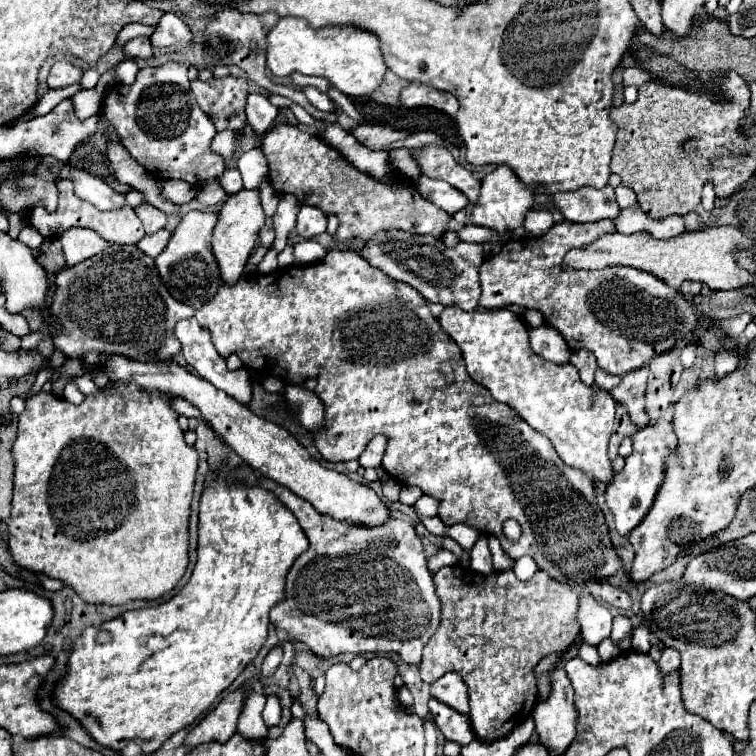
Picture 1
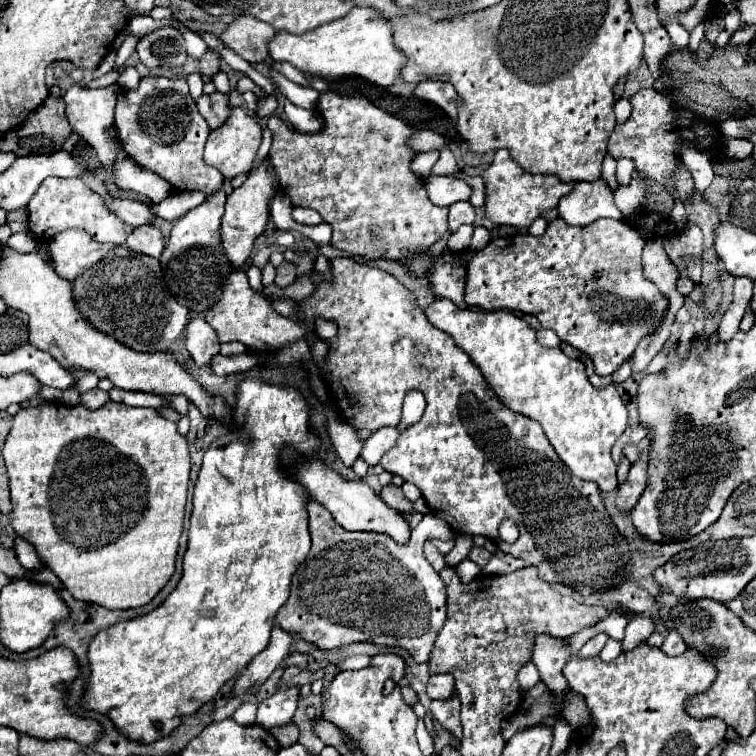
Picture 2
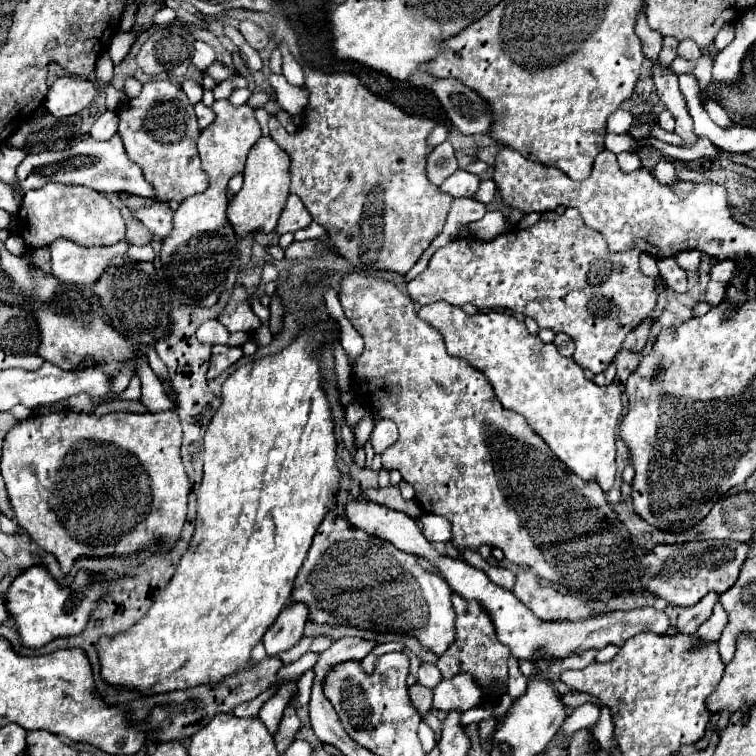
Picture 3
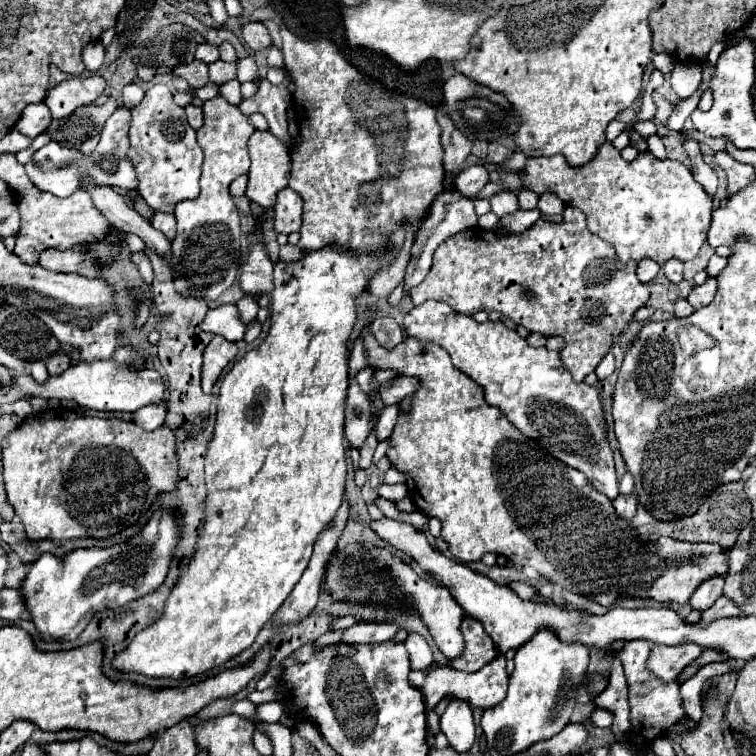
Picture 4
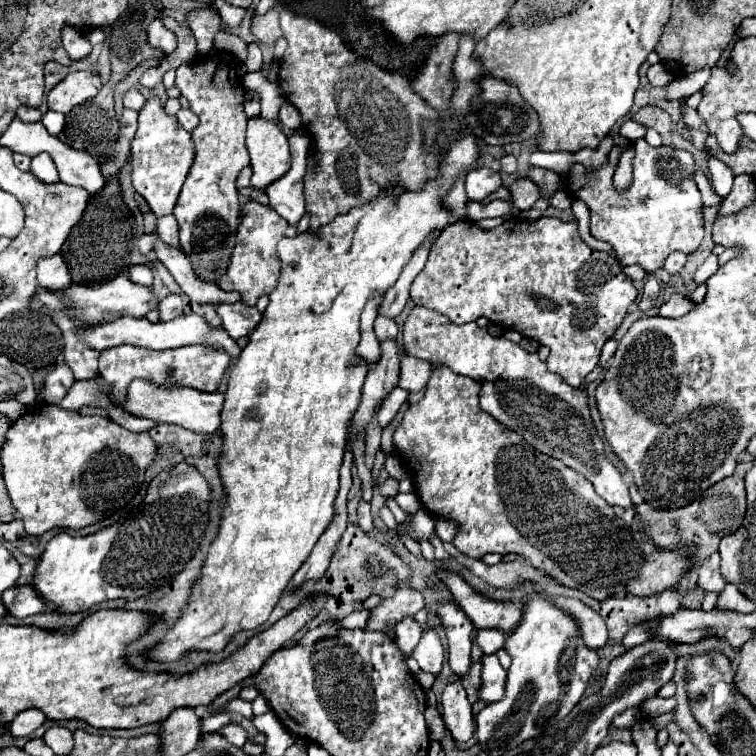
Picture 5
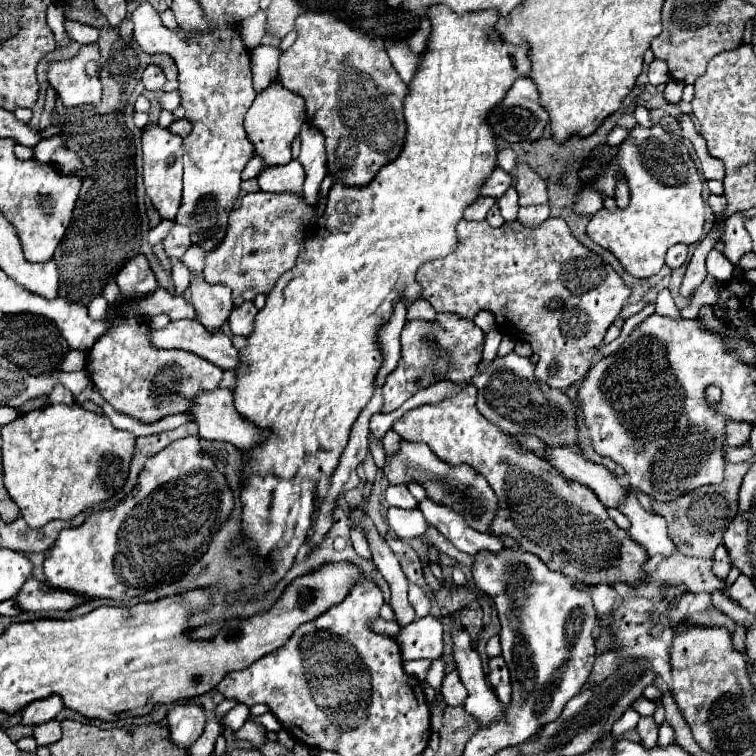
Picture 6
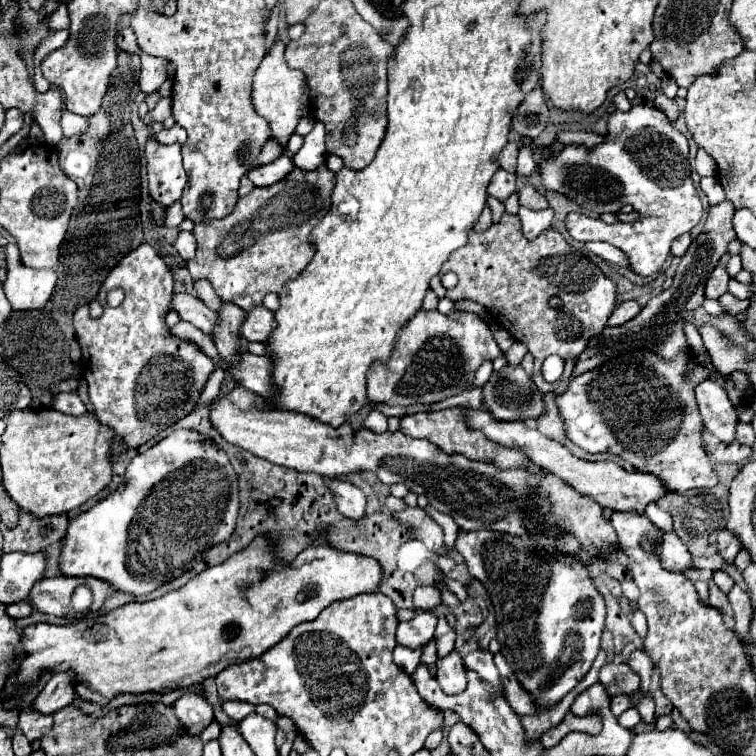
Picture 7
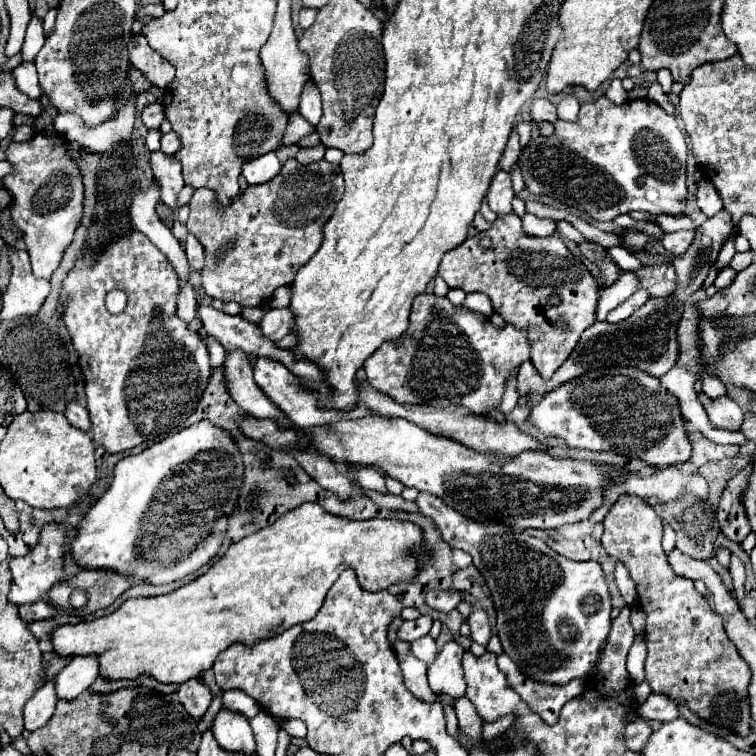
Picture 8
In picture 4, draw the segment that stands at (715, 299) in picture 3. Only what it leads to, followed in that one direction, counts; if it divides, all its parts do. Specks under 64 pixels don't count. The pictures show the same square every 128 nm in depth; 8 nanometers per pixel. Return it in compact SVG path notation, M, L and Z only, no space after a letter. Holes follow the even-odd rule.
M708 278L704 284L695 286L687 297L688 302L698 310L702 306L708 306L716 295L716 280Z

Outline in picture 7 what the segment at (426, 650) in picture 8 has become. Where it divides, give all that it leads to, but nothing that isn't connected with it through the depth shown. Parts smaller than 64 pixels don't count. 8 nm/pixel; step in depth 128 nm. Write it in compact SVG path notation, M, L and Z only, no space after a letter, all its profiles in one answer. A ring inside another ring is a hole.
M396 646L394 648L394 662L400 668L404 668L408 674L412 674L420 662L420 654L422 654L422 650L410 650L404 646Z

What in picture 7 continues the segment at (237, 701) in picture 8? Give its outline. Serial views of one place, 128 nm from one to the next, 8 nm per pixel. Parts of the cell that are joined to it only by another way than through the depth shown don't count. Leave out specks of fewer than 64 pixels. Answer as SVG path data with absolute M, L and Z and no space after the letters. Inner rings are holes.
M228 700L228 702L224 702L224 712L226 712L232 720L242 722L248 714L254 712L254 706L252 706L252 704L246 704L246 702L232 702L232 700Z

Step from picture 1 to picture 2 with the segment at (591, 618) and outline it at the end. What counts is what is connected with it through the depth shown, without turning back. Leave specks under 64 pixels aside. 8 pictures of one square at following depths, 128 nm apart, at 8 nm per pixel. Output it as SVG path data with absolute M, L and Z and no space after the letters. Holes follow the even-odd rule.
M604 632L596 634L594 638L590 638L590 640L588 640L588 642L582 646L582 650L578 652L578 656L580 656L580 658L598 656L598 652L600 652L600 648L606 644L606 640L608 640L608 634L604 634Z

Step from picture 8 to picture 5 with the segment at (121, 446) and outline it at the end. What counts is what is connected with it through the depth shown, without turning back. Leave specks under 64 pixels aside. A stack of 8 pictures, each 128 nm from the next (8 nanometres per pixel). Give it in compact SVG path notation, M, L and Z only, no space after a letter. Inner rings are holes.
M132 266L128 270L128 276L140 286L152 286L152 270L148 266ZM116 346L108 348L100 356L100 376L104 382L112 386L112 394L122 400L126 396L126 388L136 378L154 380L158 384L170 386L180 384L204 392L216 392L218 384L230 364L230 356L222 352L222 348L202 348L202 346L186 346L180 352L154 352L140 346Z

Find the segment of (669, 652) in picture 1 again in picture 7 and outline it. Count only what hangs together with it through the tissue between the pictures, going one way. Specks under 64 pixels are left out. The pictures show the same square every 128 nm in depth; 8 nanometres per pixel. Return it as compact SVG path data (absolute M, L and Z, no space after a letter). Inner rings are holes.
M722 530L718 534L718 552L720 552L720 556L724 558L726 564L732 564L734 558L736 558L736 554L740 552L738 538L734 534L730 534L728 530Z

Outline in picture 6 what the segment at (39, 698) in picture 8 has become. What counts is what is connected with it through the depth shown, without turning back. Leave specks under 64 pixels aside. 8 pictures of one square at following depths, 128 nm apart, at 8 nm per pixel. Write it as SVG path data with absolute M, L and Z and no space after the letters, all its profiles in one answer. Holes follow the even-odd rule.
M44 722L34 726L34 738L40 746L50 746L52 742L58 742L62 738L62 728L58 722Z

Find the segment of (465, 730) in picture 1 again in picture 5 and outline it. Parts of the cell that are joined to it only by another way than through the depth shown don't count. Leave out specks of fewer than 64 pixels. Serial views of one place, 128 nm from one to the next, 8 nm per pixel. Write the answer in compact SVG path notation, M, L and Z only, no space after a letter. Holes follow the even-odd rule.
M424 630L422 638L412 654L412 658L416 658L420 670L430 672L434 676L440 674L442 670L442 660L444 660L444 650L440 644L440 638L434 630ZM484 656L482 662L482 684L480 684L480 698L484 702L496 702L504 696L504 682L506 670L500 666L498 656Z

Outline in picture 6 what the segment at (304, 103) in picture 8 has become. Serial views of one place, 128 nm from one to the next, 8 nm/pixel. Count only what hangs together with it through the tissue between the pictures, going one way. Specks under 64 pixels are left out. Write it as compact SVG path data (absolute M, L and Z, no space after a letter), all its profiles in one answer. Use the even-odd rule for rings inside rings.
M302 126L300 130L302 150L298 160L302 162L306 170L306 182L304 182L304 200L310 206L316 206L320 200L320 184L326 176L326 150L325 138L318 128Z

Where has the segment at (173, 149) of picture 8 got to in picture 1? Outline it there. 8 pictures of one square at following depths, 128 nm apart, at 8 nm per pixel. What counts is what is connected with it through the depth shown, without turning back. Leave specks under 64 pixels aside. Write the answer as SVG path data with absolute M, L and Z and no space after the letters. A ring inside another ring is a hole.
M212 78L208 82L194 80L190 84L198 106L214 122L216 130L232 130L244 134L246 130L246 78Z

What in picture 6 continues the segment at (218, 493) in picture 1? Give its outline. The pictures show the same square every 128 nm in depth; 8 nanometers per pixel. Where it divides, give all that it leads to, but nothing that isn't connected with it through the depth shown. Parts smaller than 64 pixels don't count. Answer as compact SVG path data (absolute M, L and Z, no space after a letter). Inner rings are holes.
M432 6L428 10L428 20L432 22L428 52L422 56L420 68L418 68L412 84L408 86L408 96L404 98L404 118L406 118L406 124L408 124L406 146L402 148L400 156L394 162L380 168L378 176L366 188L344 188L342 184L334 184L330 188L324 216L304 232L304 252L298 254L296 266L290 272L286 272L284 276L280 276L274 290L268 294L266 306L256 314L254 328L246 336L248 344L240 350L240 366L238 366L238 374L236 374L236 388L232 392L234 394L234 406L236 406L238 414L244 416L246 420L250 420L254 426L270 430L270 434L264 442L260 442L254 450L250 450L250 452L246 452L246 456L242 456L242 490L240 490L242 536L244 536L246 548L250 550L250 554L254 558L256 570L260 572L262 566L268 564L268 570L264 570L266 572L264 582L260 578L256 578L252 582L250 592L246 594L246 602L254 600L254 598L260 598L266 592L274 590L276 584L284 578L284 574L292 568L292 562L294 562L300 546L308 540L308 534L312 530L312 518L314 518L314 512L316 512L318 480L320 480L322 474L326 474L330 478L334 474L334 470L338 468L338 460L340 460L340 456L346 448L350 428L352 428L354 420L358 418L358 412L362 412L362 408L366 406L366 402L374 394L374 378L376 378L376 372L382 364L382 354L376 346L376 332L378 332L380 324L390 318L392 308L394 308L392 304L394 304L396 298L404 296L408 304L412 304L414 300L420 298L422 288L420 288L420 284L416 284L416 270L424 262L444 258L456 248L456 244L458 244L456 224L462 220L462 214L464 214L466 206L474 198L478 198L480 184L492 174L492 170L496 166L496 154L498 154L496 152L496 140L494 140L494 134L490 130L490 124L488 124L486 116L488 116L490 108L494 108L506 96L506 92L514 84L514 80L524 78L530 70L528 50L524 46L514 46L514 44L508 44L504 40L492 38L494 24L498 22L498 12L496 10L468 12L466 16L458 16L446 6Z

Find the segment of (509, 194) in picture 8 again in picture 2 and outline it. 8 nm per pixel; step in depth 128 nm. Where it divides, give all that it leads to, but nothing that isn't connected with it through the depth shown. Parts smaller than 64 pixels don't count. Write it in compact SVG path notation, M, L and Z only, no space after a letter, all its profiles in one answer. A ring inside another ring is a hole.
M430 174L426 180L428 198L436 206L452 206L456 202L470 198L470 186L464 180L456 180L454 176L434 176Z

